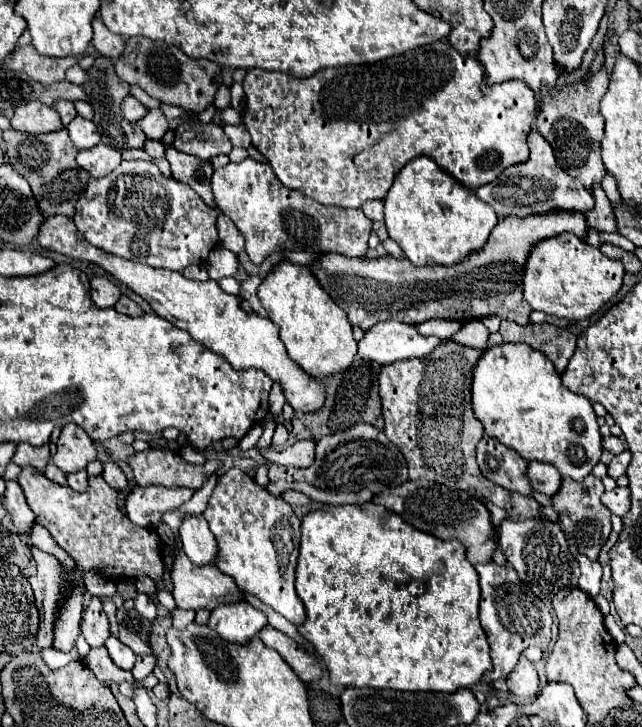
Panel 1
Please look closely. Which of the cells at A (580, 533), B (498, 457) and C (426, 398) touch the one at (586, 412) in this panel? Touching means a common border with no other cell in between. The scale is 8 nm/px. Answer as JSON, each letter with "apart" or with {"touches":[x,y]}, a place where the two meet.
{"A":{"touches":[575,479]},"B":{"touches":[507,446]},"C":{"touches":[470,394]}}

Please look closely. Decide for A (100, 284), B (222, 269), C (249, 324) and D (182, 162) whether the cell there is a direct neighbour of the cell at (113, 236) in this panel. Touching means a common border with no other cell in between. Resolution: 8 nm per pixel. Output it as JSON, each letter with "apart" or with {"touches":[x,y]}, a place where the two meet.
{"A":"apart","B":{"touches":[210,254]},"C":{"touches":[117,254]},"D":{"touches":[194,190]}}

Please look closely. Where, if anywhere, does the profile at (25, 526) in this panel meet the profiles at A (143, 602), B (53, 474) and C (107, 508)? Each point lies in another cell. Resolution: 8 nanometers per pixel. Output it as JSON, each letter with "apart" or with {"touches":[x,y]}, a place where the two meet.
{"A":"apart","B":"apart","C":{"touches":[26,501]}}

